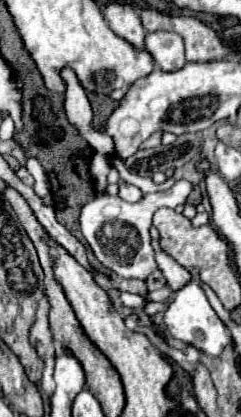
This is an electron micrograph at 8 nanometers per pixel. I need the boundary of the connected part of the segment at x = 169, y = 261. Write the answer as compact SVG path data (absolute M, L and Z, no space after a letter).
M154 240L152 242L154 244L154 252L156 252L156 262L158 262L158 268L162 270L162 274L164 274L164 278L166 278L166 282L168 282L168 286L170 288L182 288L188 280L190 280L190 274L188 274L188 270L186 268L182 268L170 254L166 254L166 252L162 252L160 250L160 244Z

